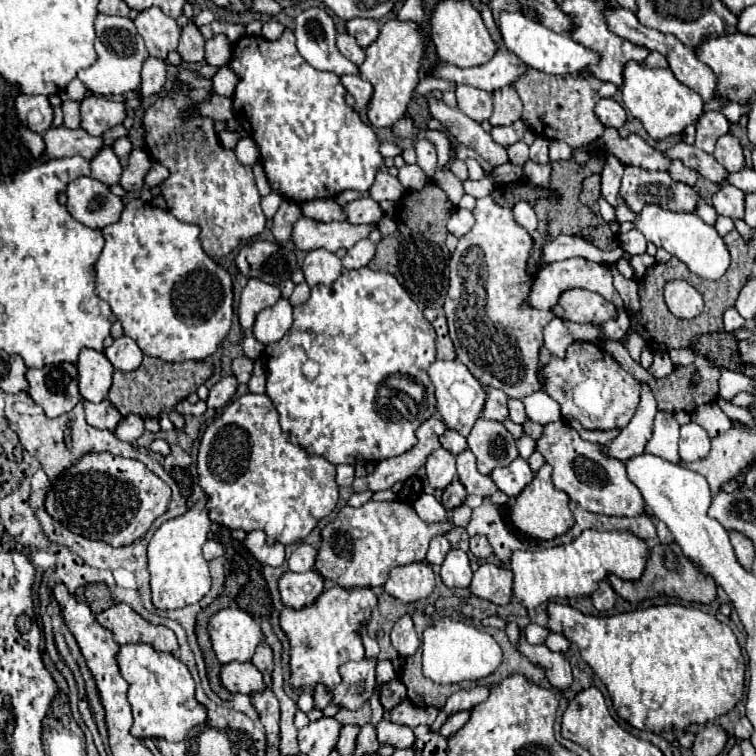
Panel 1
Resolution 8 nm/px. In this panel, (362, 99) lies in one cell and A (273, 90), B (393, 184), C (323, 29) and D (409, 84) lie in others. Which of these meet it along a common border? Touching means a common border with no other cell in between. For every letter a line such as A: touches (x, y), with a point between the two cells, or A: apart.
A: touches (342, 84)
B: apart
C: touches (350, 74)
D: touches (373, 90)

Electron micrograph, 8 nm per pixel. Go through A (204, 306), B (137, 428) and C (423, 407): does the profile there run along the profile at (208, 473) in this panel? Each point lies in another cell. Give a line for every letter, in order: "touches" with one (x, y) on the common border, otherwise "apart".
A: apart
B: apart
C: touches (288, 434)

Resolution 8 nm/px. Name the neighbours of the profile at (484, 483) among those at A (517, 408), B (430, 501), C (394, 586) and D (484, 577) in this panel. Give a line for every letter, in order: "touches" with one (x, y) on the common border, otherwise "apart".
A: apart
B: apart
C: apart
D: apart

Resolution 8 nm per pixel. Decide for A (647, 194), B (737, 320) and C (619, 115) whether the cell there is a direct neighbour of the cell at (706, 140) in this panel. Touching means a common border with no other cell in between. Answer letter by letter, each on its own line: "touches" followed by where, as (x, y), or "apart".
A: apart
B: apart
C: apart

